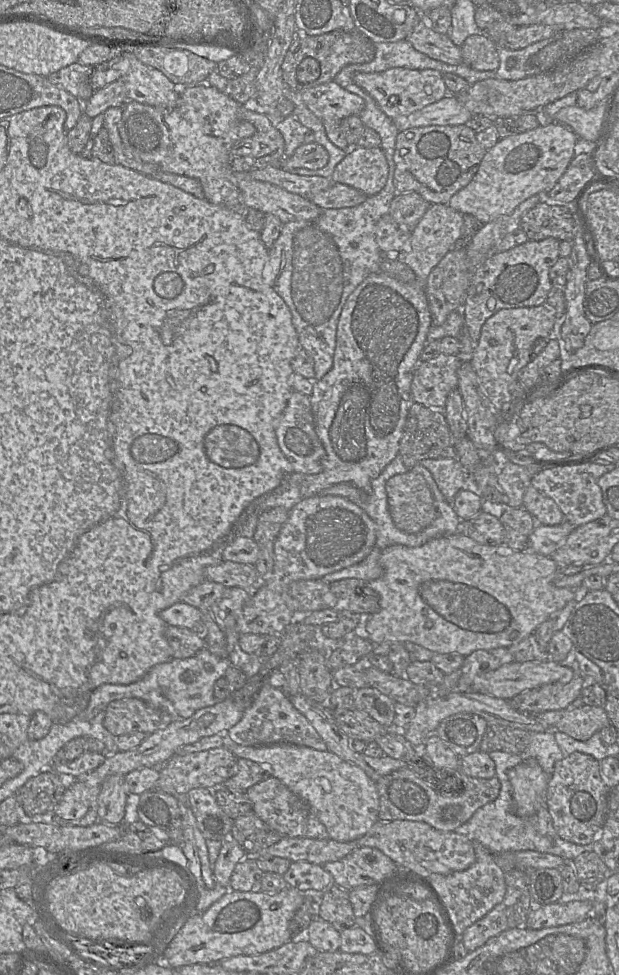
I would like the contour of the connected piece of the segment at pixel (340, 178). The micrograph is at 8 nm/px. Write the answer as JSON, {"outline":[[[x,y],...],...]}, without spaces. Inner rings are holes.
{"outline":[[[352,147],[337,164],[330,179],[333,183],[347,185],[370,197],[385,187],[388,173],[389,165],[381,147]]]}

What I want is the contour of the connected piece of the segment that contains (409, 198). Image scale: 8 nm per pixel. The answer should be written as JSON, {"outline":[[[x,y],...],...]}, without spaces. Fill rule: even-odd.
{"outline":[[[415,192],[396,194],[389,215],[401,228],[412,232],[431,204]]]}

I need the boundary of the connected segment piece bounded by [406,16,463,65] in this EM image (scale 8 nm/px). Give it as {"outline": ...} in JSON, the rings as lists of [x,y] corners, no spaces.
{"outline":[[[422,16],[412,33],[406,39],[417,51],[428,57],[451,65],[462,63],[461,48],[448,34],[434,31]]]}

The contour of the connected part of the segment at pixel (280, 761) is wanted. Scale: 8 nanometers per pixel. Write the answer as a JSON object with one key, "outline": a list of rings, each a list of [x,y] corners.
{"outline":[[[224,731],[224,746],[229,748],[236,758],[248,759],[263,766],[269,775],[278,779],[292,793],[304,801],[315,817],[326,828],[330,839],[337,842],[350,842],[365,835],[378,821],[379,796],[376,783],[359,767],[344,761],[336,754],[326,750],[319,751],[306,746],[278,743],[263,746],[242,746],[232,742]]]}

